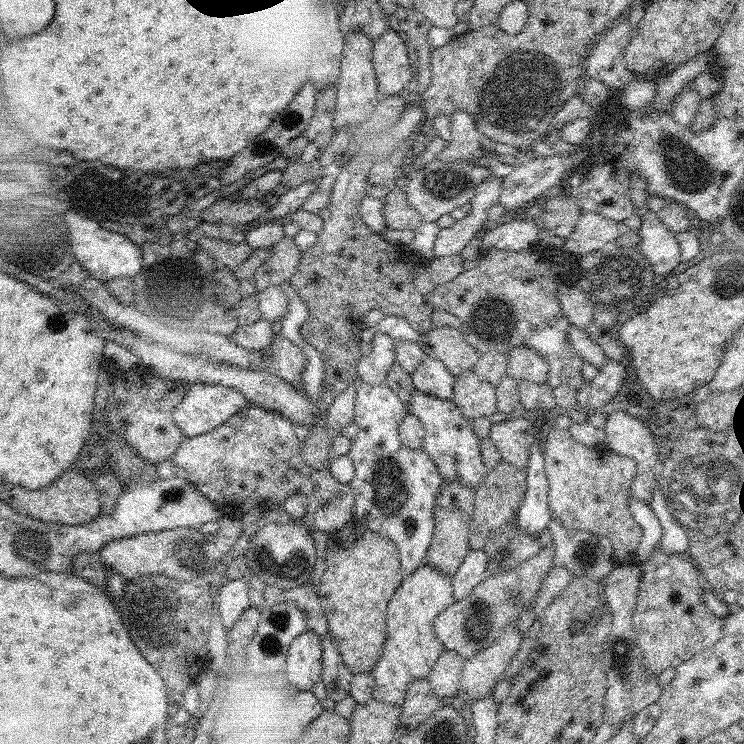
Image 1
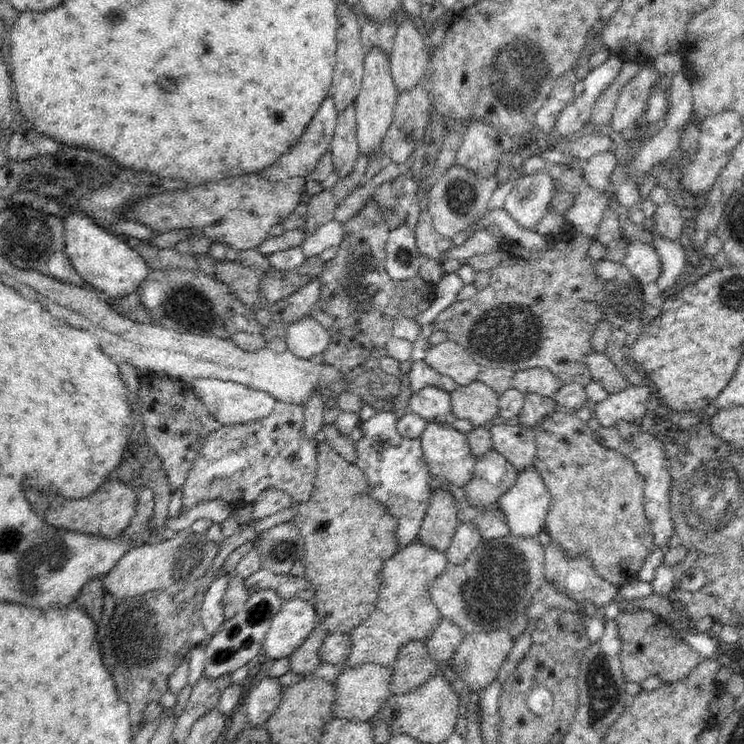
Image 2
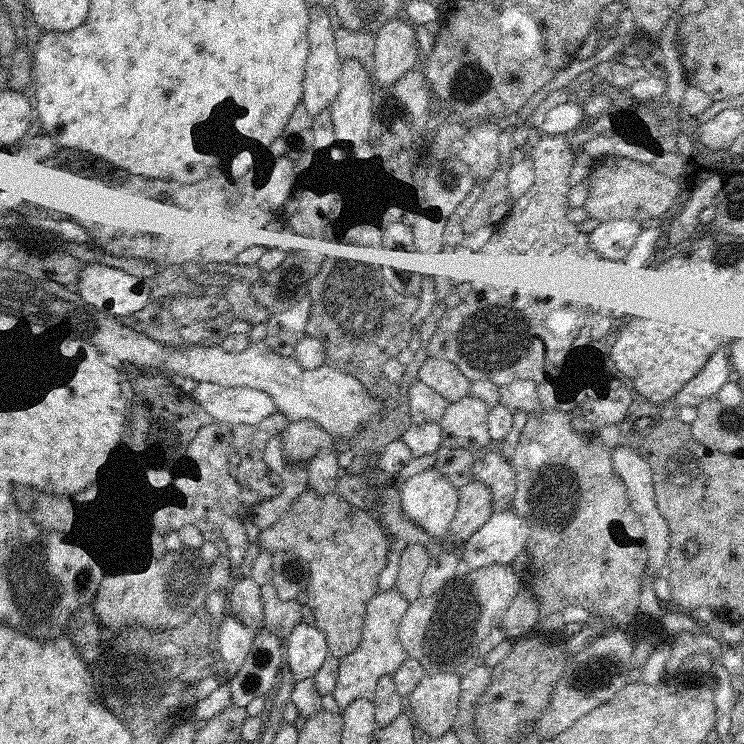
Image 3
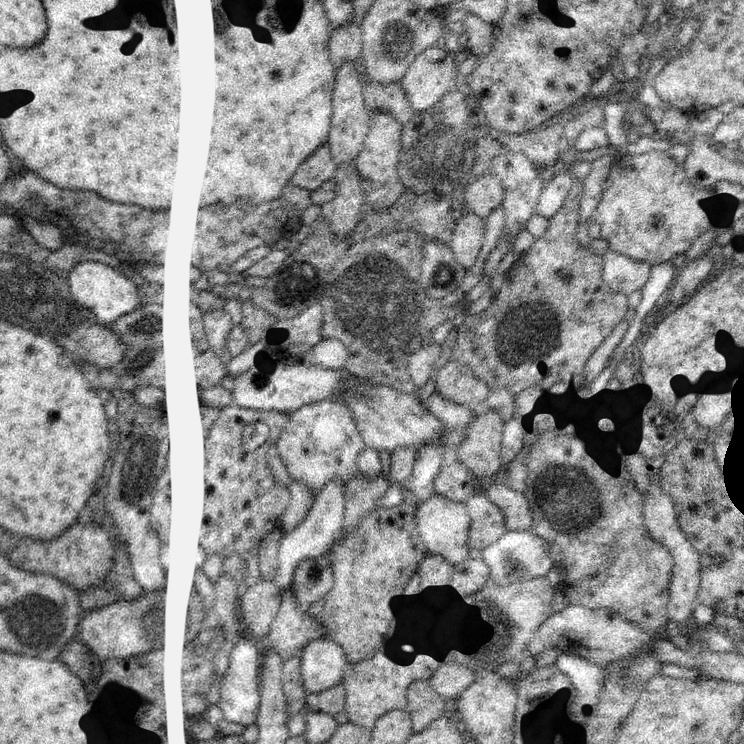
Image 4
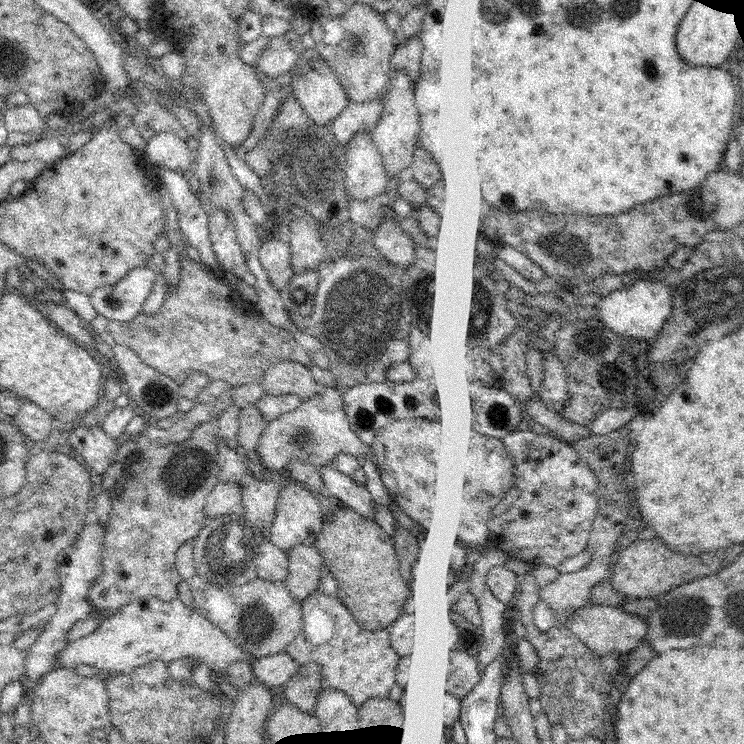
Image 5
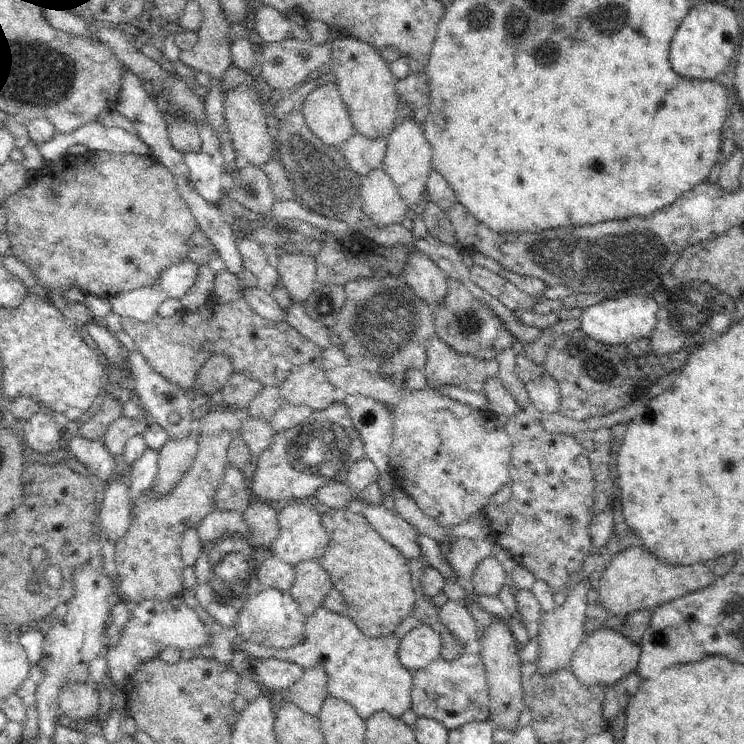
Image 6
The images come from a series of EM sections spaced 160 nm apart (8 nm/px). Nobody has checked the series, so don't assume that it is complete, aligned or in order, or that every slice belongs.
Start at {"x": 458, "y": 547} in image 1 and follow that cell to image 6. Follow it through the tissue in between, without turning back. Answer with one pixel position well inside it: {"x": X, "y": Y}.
{"x": 311, "y": 584}

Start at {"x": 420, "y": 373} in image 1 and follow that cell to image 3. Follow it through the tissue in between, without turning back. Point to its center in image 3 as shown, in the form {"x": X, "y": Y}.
{"x": 424, "y": 440}

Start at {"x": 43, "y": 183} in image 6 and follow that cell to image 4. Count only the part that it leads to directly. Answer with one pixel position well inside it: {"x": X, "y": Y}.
{"x": 648, "y": 211}

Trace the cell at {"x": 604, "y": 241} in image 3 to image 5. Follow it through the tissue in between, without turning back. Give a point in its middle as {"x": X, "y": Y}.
{"x": 122, "y": 303}

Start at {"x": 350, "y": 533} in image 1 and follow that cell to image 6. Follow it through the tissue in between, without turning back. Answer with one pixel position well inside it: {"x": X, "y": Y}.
{"x": 373, "y": 578}

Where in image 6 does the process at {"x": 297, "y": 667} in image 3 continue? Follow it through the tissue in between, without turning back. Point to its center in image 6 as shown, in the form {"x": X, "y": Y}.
{"x": 420, "y": 647}

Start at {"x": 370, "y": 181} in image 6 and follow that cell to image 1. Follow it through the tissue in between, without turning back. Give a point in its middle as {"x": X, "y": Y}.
{"x": 358, "y": 97}

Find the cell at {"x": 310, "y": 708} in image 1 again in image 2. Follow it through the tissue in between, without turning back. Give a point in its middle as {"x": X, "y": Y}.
{"x": 264, "y": 700}

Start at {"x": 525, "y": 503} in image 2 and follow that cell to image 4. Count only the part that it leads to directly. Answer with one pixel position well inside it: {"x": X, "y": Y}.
{"x": 520, "y": 556}

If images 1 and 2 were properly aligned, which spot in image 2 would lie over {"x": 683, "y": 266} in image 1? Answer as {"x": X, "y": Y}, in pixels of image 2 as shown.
{"x": 683, "y": 270}

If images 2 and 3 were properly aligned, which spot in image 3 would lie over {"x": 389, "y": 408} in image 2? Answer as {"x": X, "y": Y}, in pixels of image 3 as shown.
{"x": 379, "y": 423}

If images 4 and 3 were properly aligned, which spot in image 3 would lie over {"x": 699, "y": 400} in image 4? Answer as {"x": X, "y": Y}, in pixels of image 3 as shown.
{"x": 676, "y": 395}

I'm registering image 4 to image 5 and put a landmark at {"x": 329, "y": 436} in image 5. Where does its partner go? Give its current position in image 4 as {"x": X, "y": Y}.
{"x": 410, "y": 445}

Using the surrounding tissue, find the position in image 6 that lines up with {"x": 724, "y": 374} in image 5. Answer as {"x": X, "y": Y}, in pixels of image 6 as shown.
{"x": 706, "y": 365}

